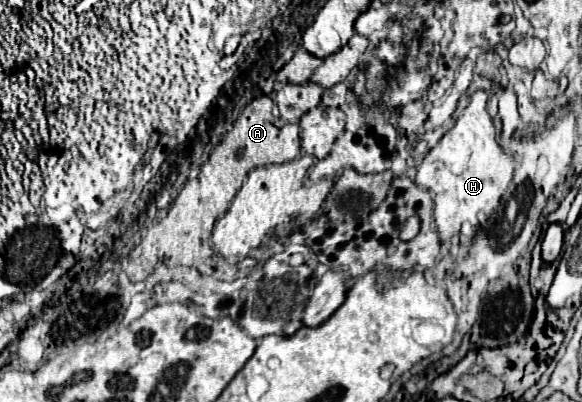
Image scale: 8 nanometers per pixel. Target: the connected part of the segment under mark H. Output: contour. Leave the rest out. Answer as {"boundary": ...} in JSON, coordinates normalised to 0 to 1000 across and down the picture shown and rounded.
{"boundary":[[[818,226],[811,236],[808,261],[797,271],[784,311],[749,366],[739,371],[715,435],[715,455],[746,480],[746,535],[759,600],[787,585],[797,550],[821,565],[821,540],[842,540],[880,450],[887,400],[852,356],[852,321],[835,276],[835,251],[835,226]]]}

